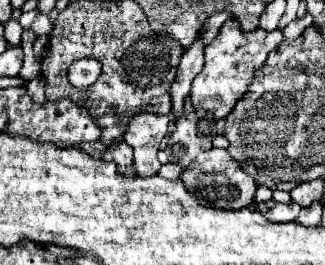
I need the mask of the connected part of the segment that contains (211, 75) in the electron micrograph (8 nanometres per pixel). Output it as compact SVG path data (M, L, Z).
M227 19L215 37L213 43L205 47L205 65L201 73L195 77L191 87L191 103L195 109L205 109L215 115L215 119L223 119L231 113L235 103L247 93L249 83L253 81L253 73L261 69L267 55L277 49L283 41L283 33L277 29L267 33L263 29L255 31L241 31L241 25L235 19Z

